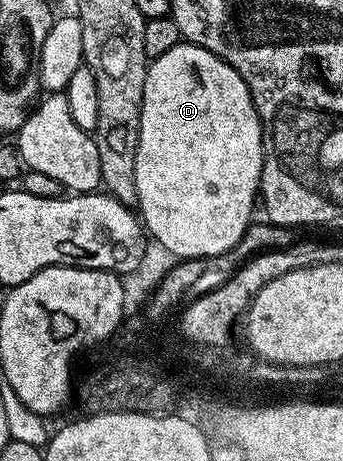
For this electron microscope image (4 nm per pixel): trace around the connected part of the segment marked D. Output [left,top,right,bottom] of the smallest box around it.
[135,41,263,259]

